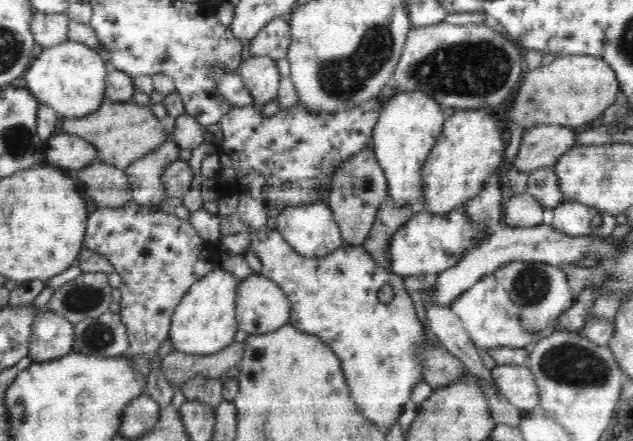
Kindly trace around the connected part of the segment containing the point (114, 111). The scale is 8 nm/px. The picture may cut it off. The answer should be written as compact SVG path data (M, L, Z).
M105 100L96 112L88 116L62 118L62 130L92 143L96 147L94 161L102 161L123 171L132 162L146 156L166 142L164 126L160 119L154 116L150 104L140 105L133 101Z

